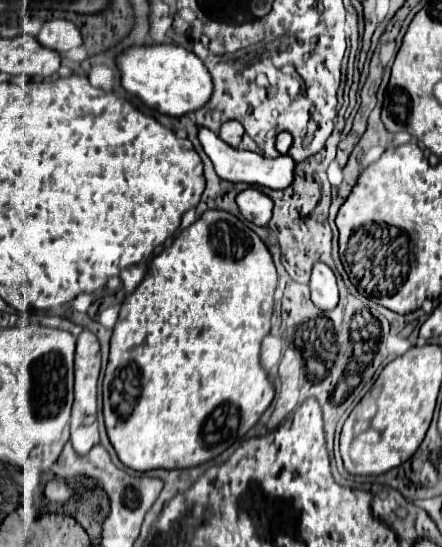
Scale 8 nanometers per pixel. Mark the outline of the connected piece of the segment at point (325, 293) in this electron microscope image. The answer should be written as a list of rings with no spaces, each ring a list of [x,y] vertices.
[[[318,262],[312,268],[312,278],[310,278],[310,292],[312,292],[312,302],[320,310],[332,310],[338,304],[338,286],[336,286],[336,276],[326,266],[324,262]]]

